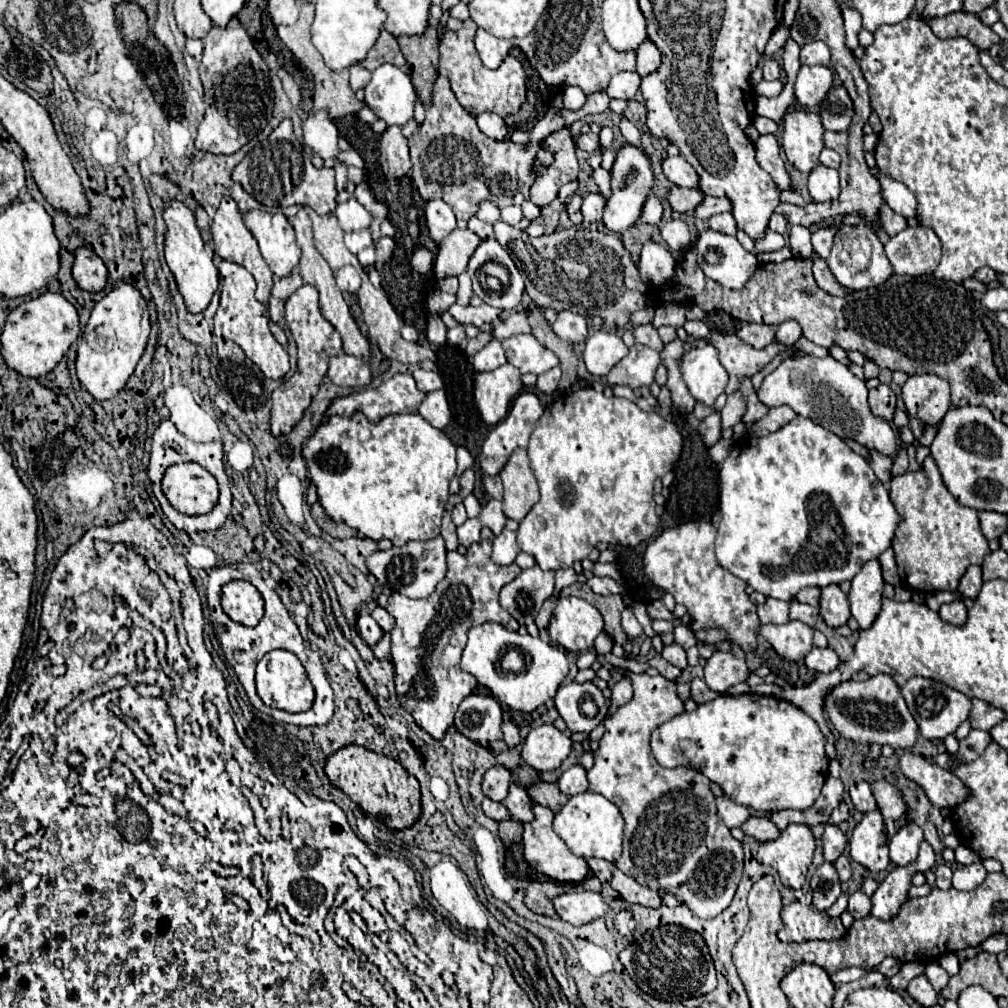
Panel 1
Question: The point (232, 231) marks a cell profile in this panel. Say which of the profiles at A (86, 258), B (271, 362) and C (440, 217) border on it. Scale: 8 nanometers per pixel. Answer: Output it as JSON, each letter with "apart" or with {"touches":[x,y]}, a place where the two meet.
{"A":"apart","B":{"touches":[250,273]},"C":"apart"}

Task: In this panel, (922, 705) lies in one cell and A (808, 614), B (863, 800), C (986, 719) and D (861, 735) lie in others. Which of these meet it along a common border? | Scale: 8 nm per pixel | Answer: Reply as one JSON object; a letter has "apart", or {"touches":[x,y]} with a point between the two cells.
{"A":"apart","B":"apart","C":{"touches":[970,708]},"D":{"touches":[910,713]}}

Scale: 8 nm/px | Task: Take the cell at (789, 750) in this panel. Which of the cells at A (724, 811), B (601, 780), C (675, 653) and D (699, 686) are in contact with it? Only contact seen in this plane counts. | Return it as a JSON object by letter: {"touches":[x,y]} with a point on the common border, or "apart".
{"A":{"touches":[736,802]},"B":{"touches":[677,765]},"C":"apart","D":{"touches":[709,701]}}

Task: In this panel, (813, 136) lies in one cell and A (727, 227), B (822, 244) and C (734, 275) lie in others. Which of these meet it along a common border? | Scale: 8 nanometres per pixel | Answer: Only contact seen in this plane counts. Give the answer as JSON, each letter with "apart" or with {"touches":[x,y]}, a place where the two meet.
{"A":"apart","B":"apart","C":"apart"}

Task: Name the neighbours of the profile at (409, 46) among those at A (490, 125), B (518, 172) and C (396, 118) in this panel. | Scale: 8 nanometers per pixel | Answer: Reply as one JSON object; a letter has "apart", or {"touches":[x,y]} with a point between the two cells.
{"A":"apart","B":{"touches":[432,91]},"C":{"touches":[412,83]}}

